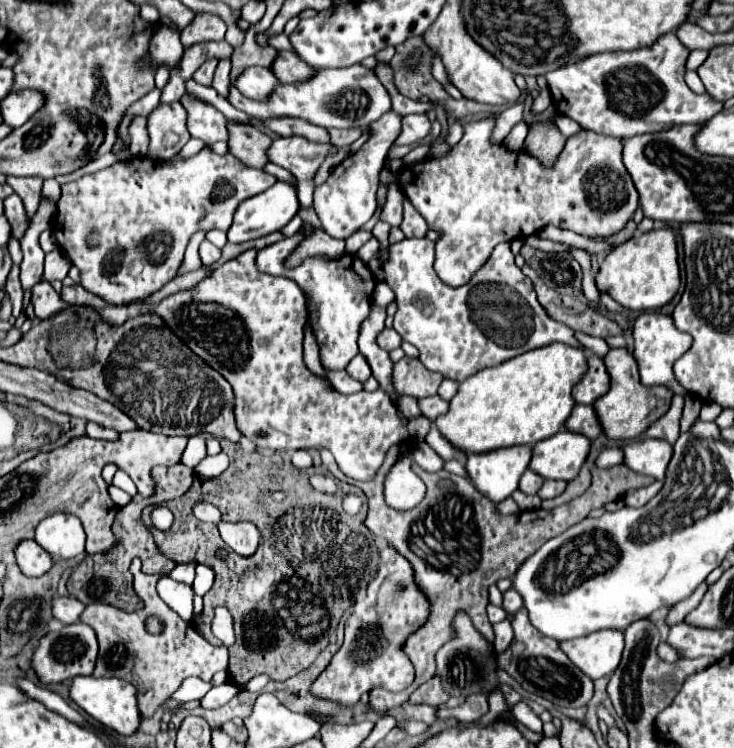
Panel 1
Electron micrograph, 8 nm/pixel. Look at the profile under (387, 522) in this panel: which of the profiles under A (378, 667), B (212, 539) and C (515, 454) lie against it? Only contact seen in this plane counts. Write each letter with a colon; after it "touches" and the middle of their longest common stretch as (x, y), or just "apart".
A: touches (412, 633)
B: touches (370, 530)
C: touches (480, 491)

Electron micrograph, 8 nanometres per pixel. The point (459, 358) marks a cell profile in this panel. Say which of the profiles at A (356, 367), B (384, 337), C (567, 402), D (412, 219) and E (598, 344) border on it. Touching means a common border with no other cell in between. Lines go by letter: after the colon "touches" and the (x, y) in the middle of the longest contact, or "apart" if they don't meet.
A: apart
B: touches (398, 333)
C: touches (520, 355)
D: touches (416, 236)
E: touches (576, 339)

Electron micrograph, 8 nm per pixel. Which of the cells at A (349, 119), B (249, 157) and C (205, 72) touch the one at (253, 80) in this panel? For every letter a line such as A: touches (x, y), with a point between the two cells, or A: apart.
A: touches (252, 97)
B: apart
C: apart

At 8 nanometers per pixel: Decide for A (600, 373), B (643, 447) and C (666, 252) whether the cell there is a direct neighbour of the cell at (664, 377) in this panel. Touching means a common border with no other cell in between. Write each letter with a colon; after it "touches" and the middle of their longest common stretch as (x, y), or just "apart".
A: apart
B: apart
C: touches (648, 310)

